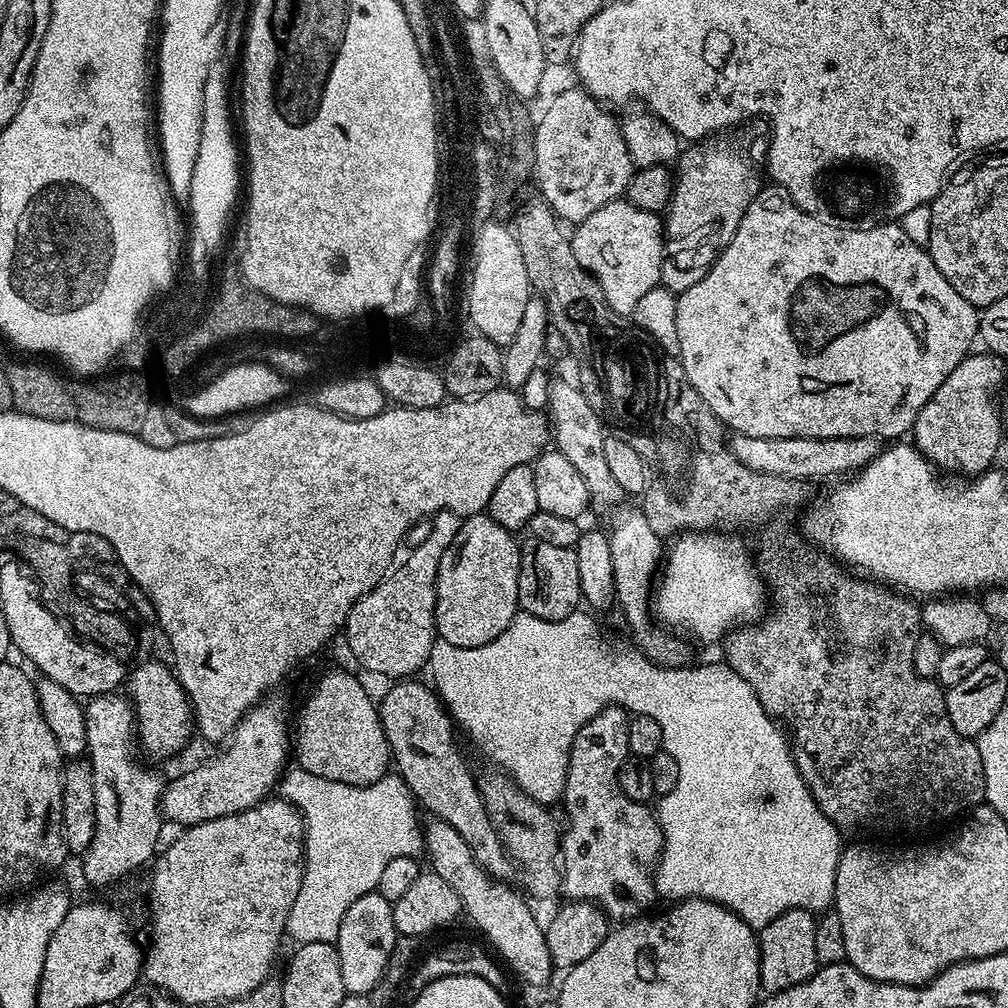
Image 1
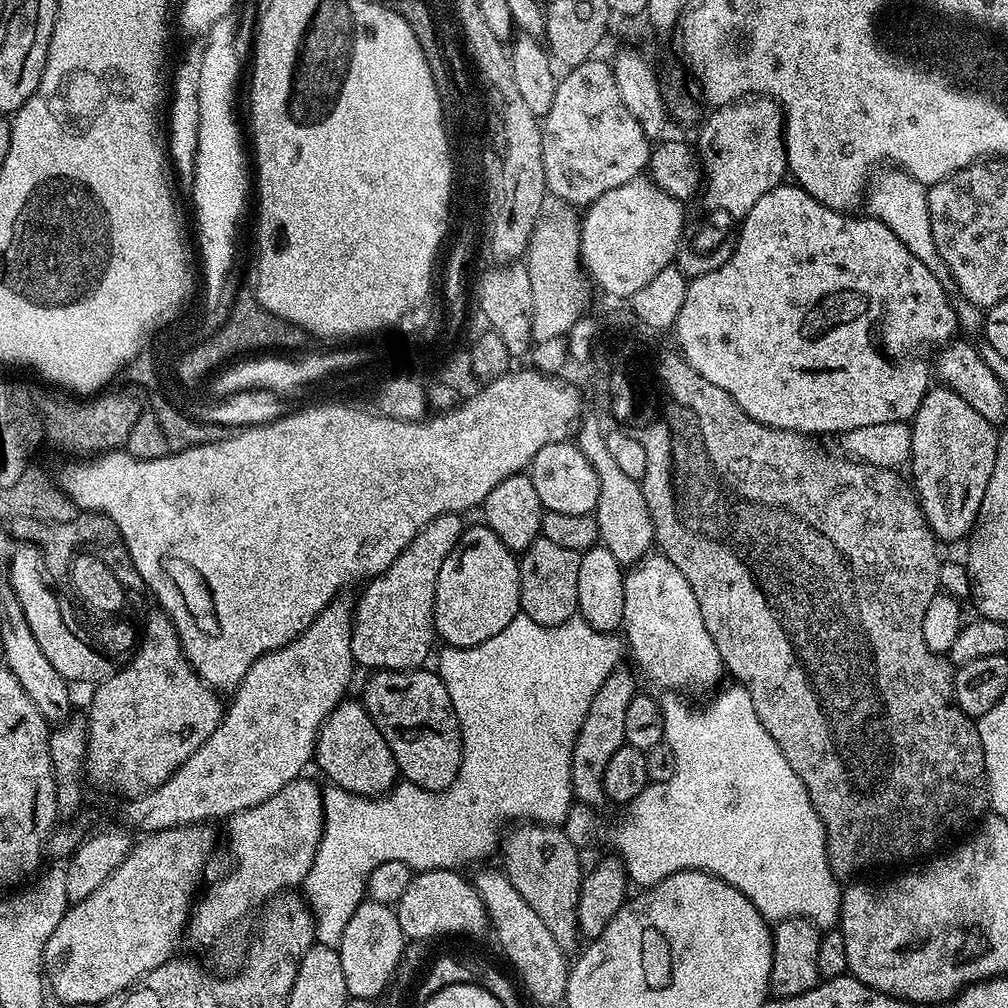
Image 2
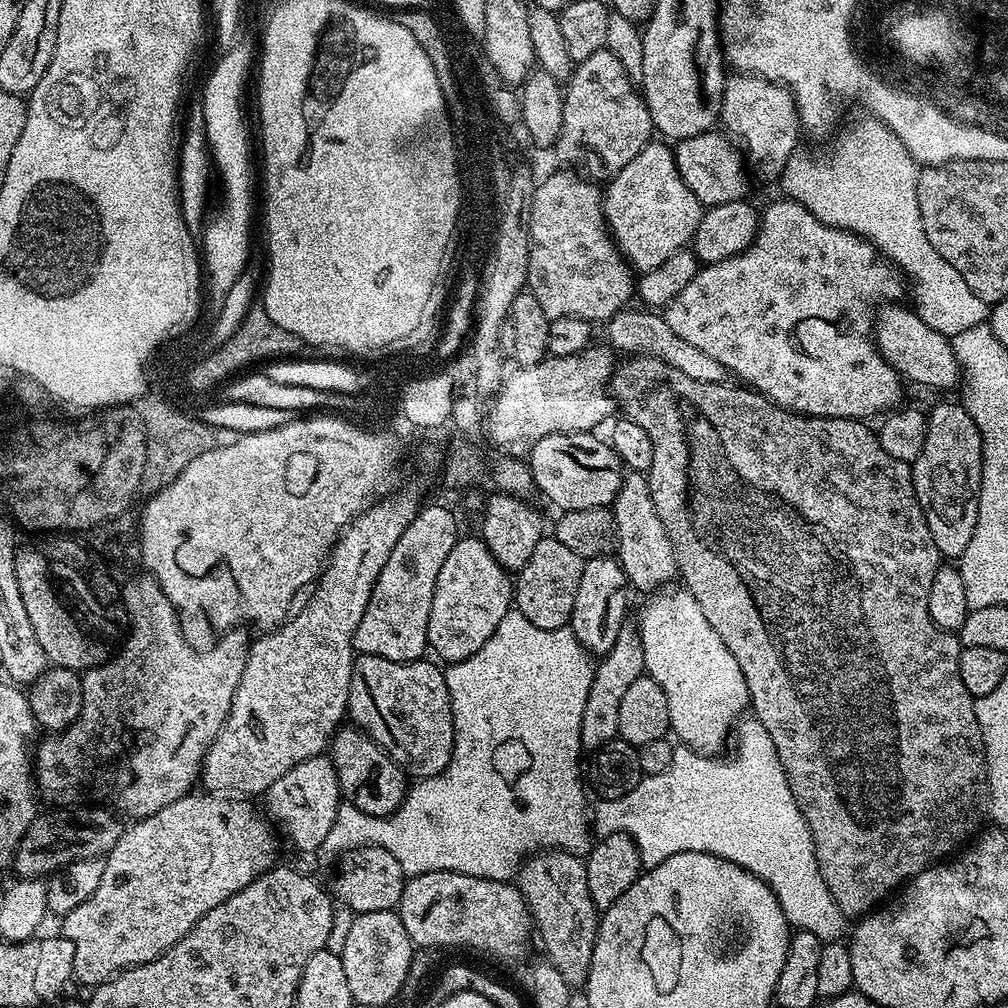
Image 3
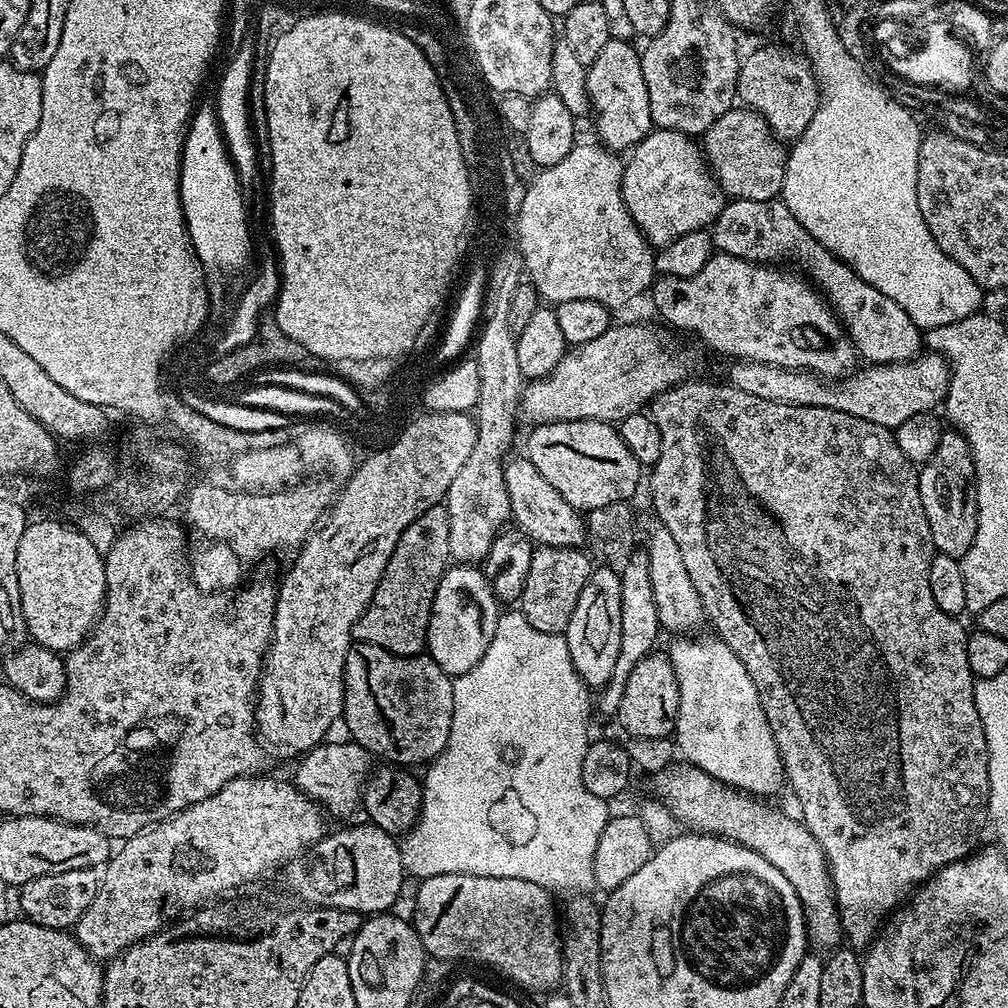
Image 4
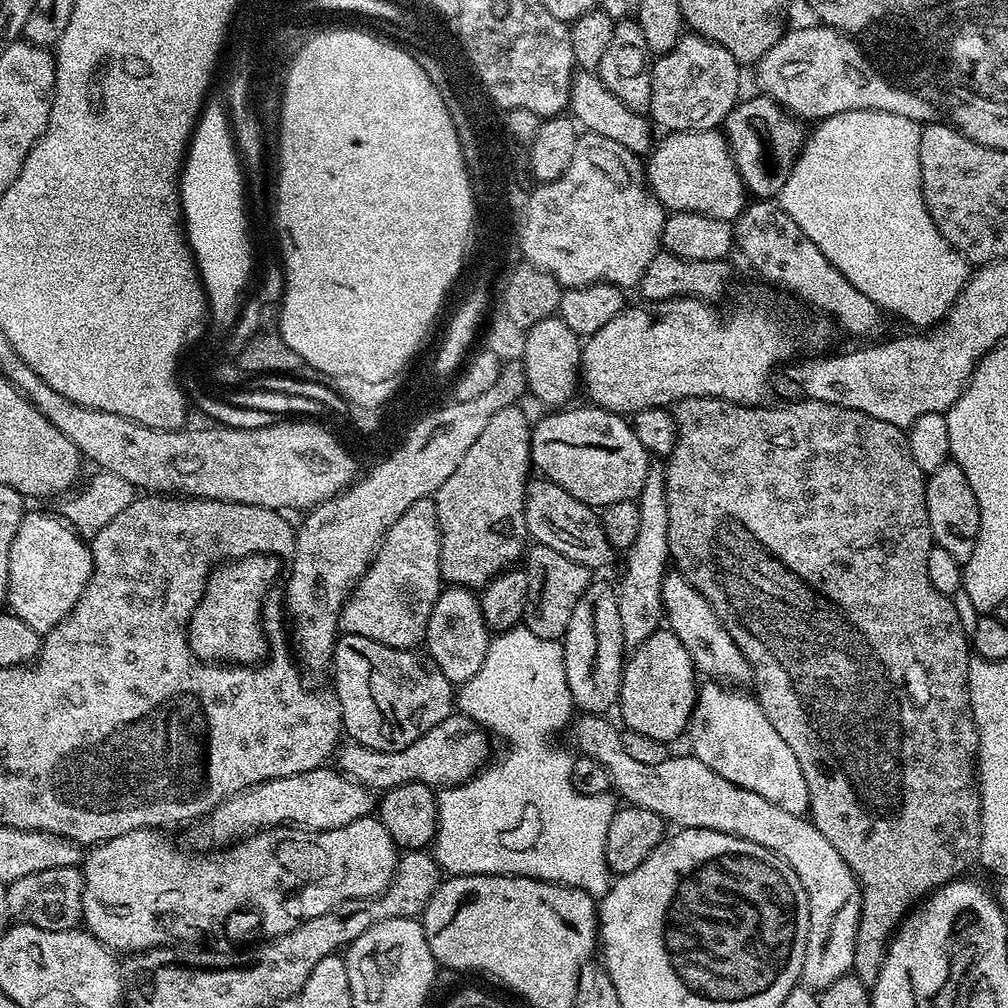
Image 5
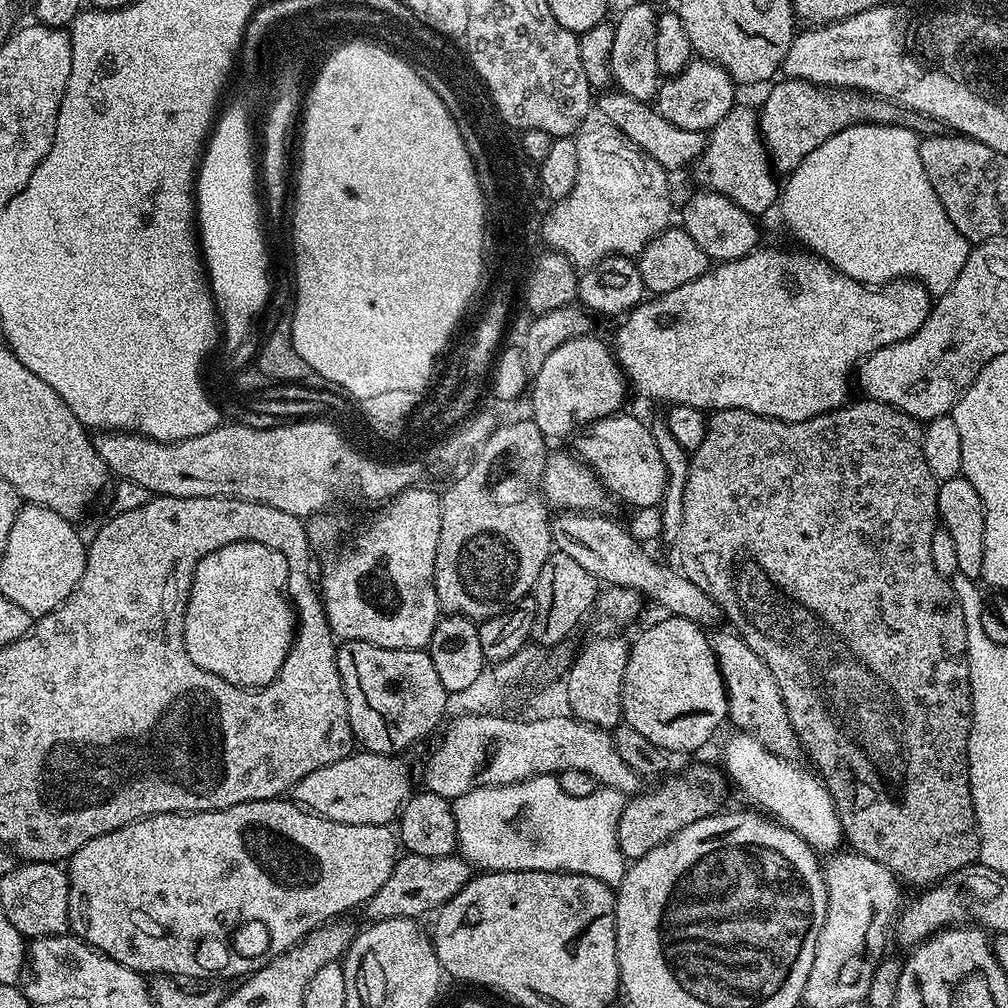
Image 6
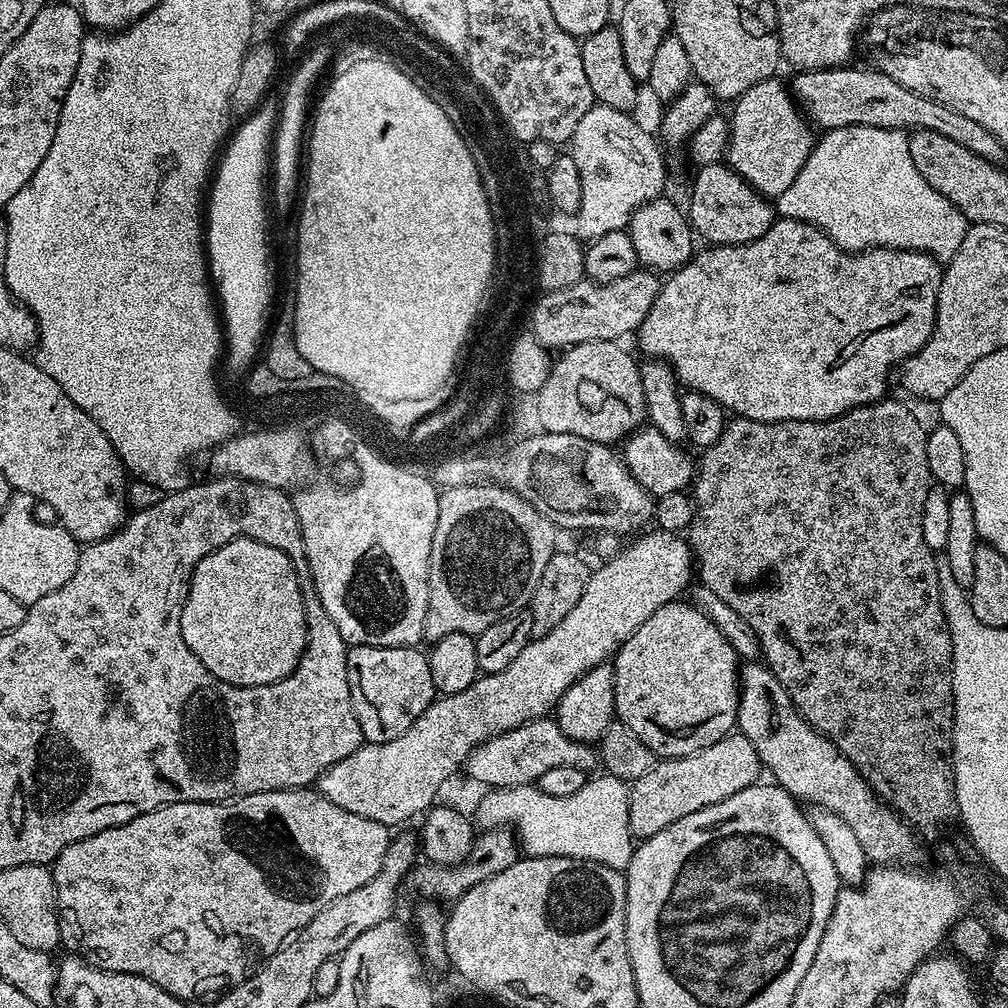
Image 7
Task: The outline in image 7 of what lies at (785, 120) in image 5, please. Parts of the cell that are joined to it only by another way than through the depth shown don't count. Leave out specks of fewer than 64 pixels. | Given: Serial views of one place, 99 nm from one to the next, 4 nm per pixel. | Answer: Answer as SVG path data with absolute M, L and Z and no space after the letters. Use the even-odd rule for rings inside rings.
M852 67L819 68L816 72L797 71L796 77L790 80L793 97L798 101L803 115L817 129L831 130L846 126L874 126L897 130L925 128L938 134L946 134L950 142L966 146L966 150L970 150L975 156L993 162L1003 161L1005 149L978 122L966 118L966 114L958 114L958 110L950 110L950 106L942 106L922 94L914 94L914 90L906 90L906 86L894 82L894 78L884 72L876 71L875 67Z

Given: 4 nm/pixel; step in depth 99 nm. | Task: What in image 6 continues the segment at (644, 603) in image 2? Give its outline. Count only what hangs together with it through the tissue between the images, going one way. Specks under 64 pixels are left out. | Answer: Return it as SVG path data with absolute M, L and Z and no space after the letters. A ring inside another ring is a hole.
M737 731L735 735L724 744L722 768L727 779L731 783L733 780L754 803L761 804L756 806L785 828L801 836L817 853L835 853L844 840L844 831L840 829L836 804L819 775L811 771L808 773L798 765L792 764L796 762L791 759L766 750L762 742L758 742L746 732Z

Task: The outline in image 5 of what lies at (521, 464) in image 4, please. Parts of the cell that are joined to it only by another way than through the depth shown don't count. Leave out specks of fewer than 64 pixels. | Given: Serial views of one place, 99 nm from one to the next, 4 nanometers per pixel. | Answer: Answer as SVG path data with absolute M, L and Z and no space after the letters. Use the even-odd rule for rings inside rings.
M547 478L539 479L531 481L526 500L528 530L531 537L536 538L535 543L558 554L566 554L566 558L589 570L610 563L614 549L606 538L606 530L597 509L571 496L560 484Z

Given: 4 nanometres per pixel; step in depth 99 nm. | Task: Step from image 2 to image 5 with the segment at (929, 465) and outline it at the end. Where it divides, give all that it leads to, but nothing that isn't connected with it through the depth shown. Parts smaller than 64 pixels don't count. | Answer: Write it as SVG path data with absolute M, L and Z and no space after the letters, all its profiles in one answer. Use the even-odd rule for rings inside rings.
M956 463L944 464L927 477L926 510L935 547L947 550L961 566L967 564L974 554L974 542L978 542L980 511L978 498L974 498L974 490L970 490L970 482L966 482L966 474L962 474Z

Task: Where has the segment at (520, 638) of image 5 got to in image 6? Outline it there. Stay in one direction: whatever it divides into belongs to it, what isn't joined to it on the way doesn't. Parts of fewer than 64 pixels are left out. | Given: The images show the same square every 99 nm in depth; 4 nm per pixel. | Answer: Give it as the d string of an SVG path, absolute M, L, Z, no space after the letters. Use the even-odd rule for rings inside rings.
M555 775L532 776L517 784L493 788L475 788L452 804L458 852L469 864L489 872L573 872L619 886L626 871L626 861L618 846L618 818L622 818L625 803L625 793L603 786L597 787L594 794L586 794L586 798L570 798L570 794L562 794Z

